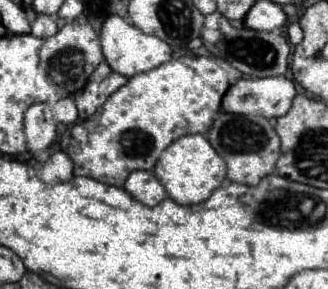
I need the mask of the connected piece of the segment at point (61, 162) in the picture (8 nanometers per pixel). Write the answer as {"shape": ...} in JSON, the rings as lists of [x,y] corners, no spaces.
{"shape":[[[55,152],[41,168],[41,180],[45,184],[69,182],[73,178],[73,162],[65,152]]]}

